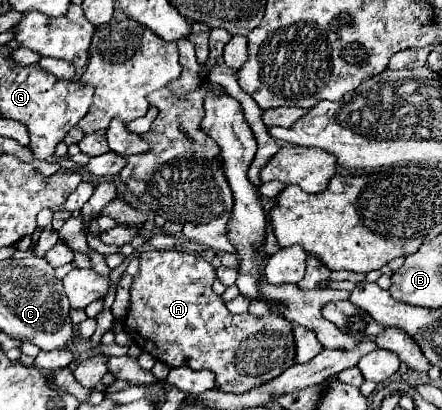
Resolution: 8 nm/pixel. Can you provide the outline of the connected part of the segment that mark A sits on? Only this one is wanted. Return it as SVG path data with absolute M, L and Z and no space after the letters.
M175 249L143 251L139 261L141 273L135 277L131 287L131 307L125 327L141 349L161 359L169 367L187 365L191 369L211 369L217 375L217 387L231 393L247 393L257 389L295 365L295 339L291 321L277 313L269 313L265 317L255 317L251 313L229 313L223 299L211 289L211 283L217 277L215 269L201 255Z

